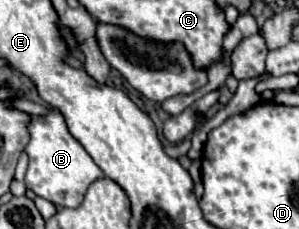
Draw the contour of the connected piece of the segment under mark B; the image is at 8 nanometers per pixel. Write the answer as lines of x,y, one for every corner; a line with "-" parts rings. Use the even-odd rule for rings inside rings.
50,109
46,115
30,115
28,133
30,141
26,145
26,153
30,163
24,179
26,187
32,189
38,197
52,201
56,207
78,207
84,199
88,185
98,177
104,177
100,167
70,135
66,121
58,109

